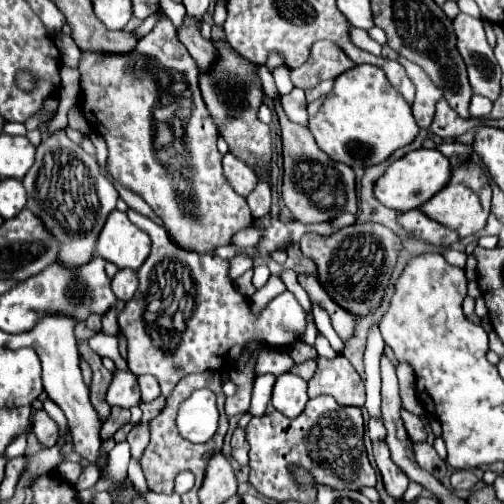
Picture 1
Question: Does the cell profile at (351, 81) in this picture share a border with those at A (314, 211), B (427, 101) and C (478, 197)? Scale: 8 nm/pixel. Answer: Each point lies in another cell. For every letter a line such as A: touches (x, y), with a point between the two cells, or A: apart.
A: touches (327, 153)
B: touches (414, 117)
C: apart

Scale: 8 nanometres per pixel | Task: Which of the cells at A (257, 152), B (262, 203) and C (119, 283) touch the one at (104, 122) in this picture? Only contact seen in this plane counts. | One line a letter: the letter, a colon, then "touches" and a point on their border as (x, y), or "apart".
A: touches (206, 106)
B: touches (249, 208)
C: apart

